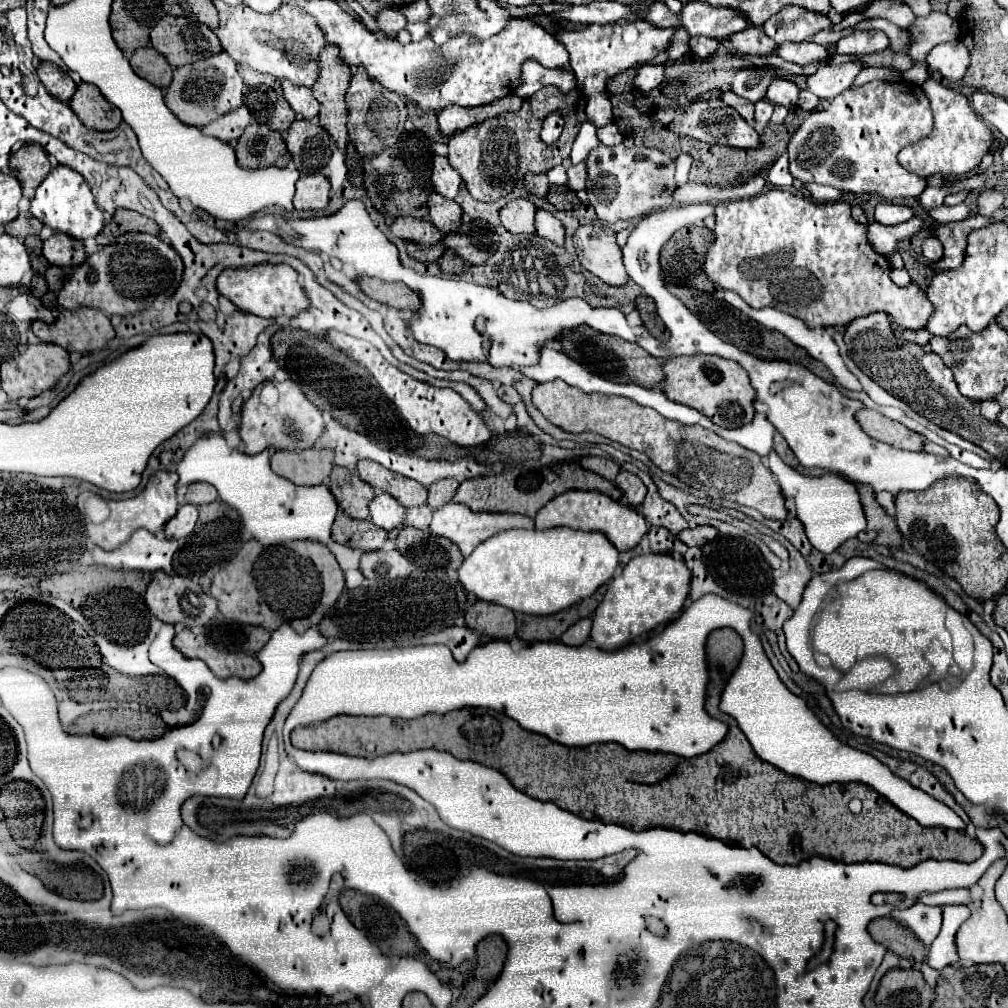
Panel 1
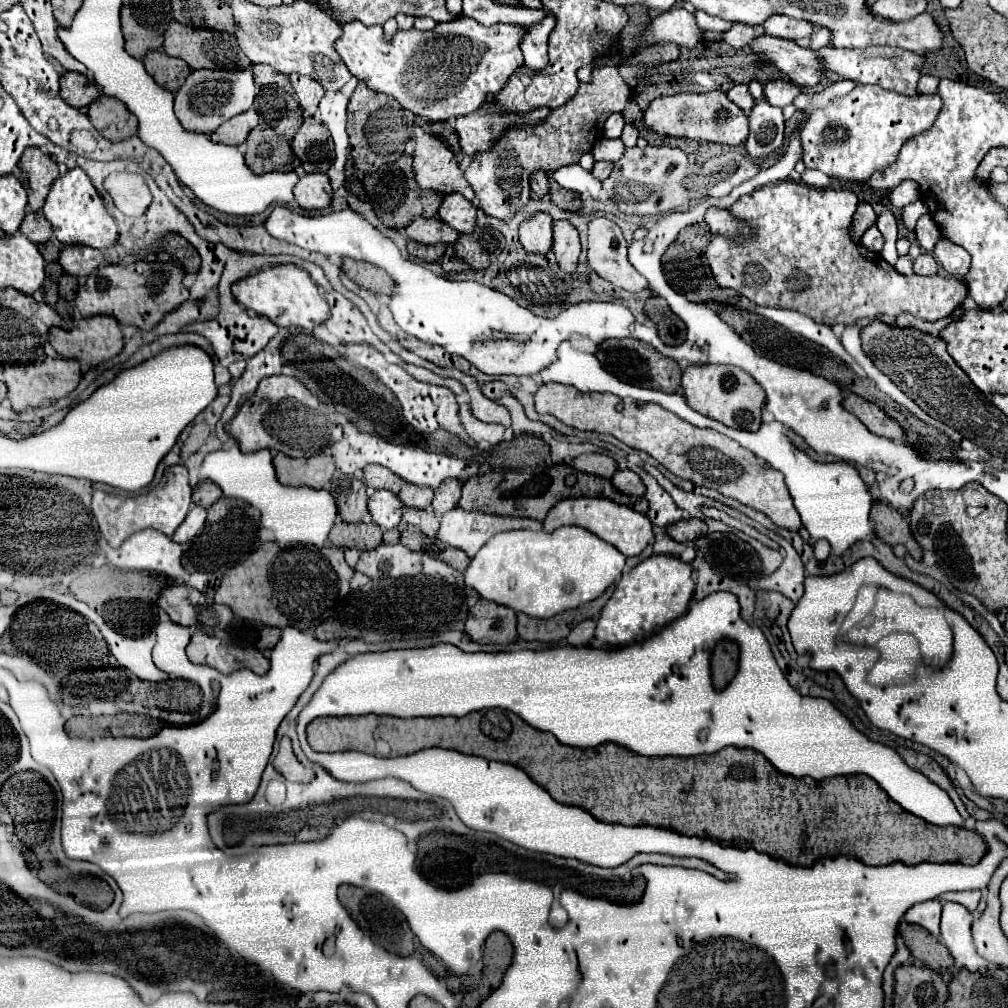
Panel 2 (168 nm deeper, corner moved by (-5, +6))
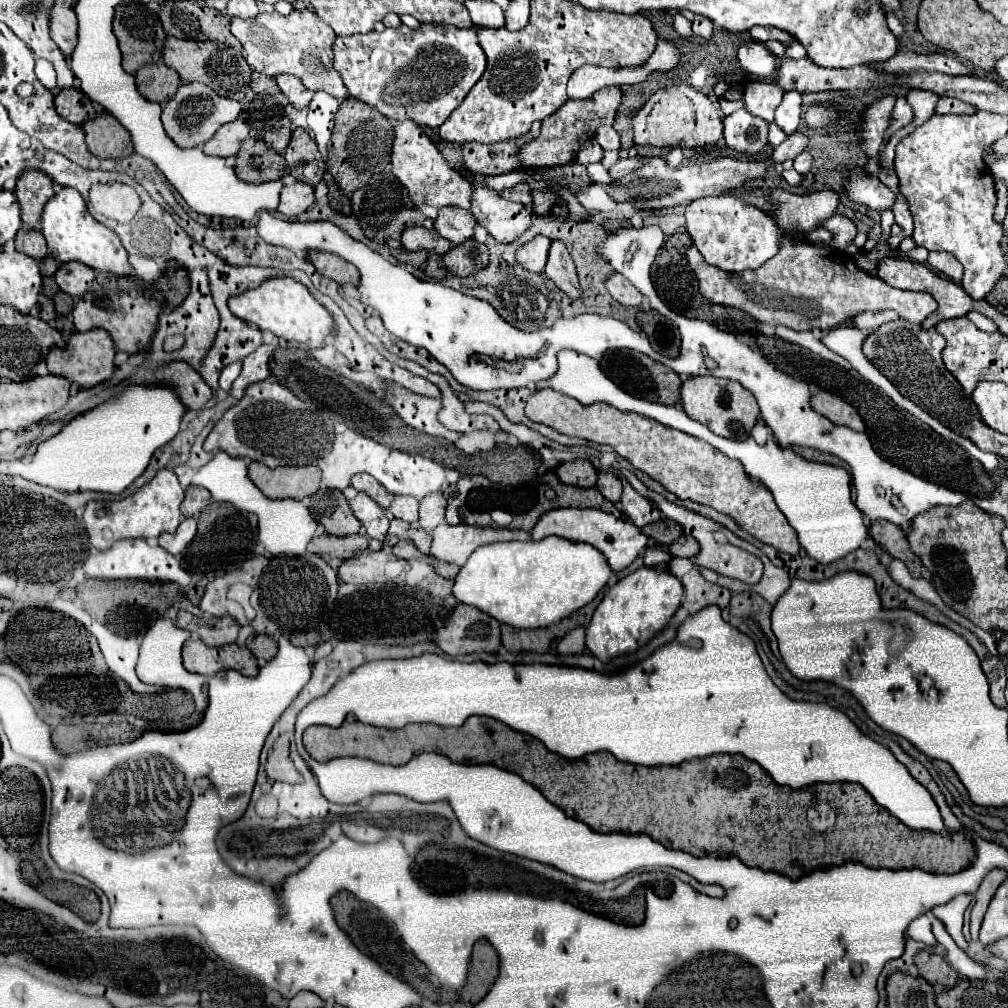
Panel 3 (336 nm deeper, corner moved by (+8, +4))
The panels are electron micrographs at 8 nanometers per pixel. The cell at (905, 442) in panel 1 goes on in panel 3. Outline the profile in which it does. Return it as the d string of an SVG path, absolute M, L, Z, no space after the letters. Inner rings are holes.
M818 391L816 395L812 395L810 405L816 413L824 415L826 419L830 419L834 425L846 425L854 431L864 431L864 423L858 415L858 411L848 405L846 401L842 401L838 395L828 393L828 391Z

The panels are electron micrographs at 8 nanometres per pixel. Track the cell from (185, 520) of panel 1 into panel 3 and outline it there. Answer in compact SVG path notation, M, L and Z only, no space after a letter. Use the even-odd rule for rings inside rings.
M188 517L180 523L176 533L162 533L158 537L158 545L164 547L170 555L180 555L186 549L186 545L192 541L194 535L196 535L196 521Z

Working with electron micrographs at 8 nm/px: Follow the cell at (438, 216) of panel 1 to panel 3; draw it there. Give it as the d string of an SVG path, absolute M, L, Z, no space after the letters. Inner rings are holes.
M442 207L434 223L434 229L454 245L460 245L466 239L474 237L474 227L476 227L474 215L458 207Z

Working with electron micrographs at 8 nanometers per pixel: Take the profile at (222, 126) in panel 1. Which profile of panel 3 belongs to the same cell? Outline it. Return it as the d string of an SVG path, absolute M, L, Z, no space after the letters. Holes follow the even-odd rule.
M236 119L232 123L226 123L220 127L220 131L204 143L204 153L214 157L232 157L240 151L242 143L248 139L248 125L242 119Z

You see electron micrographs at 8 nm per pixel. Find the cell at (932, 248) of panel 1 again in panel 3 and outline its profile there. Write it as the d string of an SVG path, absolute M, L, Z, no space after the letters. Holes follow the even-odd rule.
M930 253L928 263L932 269L936 269L940 275L960 283L962 281L962 265L958 263L958 259L954 259L954 255L950 253Z

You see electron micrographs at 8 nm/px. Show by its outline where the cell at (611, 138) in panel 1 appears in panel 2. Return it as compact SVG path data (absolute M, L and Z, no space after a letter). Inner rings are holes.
M603 137L595 143L595 149L591 149L591 153L595 155L597 161L615 161L623 153L623 149L625 149L625 145L621 143L621 139Z

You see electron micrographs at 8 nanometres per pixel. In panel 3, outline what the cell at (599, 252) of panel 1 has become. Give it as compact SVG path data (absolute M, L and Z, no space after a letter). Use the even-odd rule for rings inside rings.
M614 273L610 279L606 279L606 287L608 287L610 295L612 295L618 303L622 303L622 305L640 307L642 301L644 301L642 293L640 293L634 285L630 285L630 283L628 283L622 275L618 275L618 273Z

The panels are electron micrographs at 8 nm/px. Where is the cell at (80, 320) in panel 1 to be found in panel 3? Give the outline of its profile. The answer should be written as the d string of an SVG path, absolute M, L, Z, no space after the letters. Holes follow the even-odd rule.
M92 329L88 333L72 333L66 349L52 349L48 353L46 365L52 375L66 377L70 383L78 385L80 389L90 389L112 377L116 367L114 355L116 355L116 347L110 335L104 329Z

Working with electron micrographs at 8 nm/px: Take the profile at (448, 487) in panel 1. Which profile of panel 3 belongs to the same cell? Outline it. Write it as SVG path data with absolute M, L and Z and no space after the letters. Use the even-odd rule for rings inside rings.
M430 493L420 501L420 527L424 531L434 531L438 523L444 521L444 511L446 511L446 499L442 493Z

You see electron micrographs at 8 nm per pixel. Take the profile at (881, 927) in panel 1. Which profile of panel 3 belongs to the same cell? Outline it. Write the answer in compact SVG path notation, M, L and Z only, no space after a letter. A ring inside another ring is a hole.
M922 951L916 955L914 961L916 961L916 967L920 971L920 977L932 985L940 983L942 987L948 989L948 987L954 987L954 983L958 983L958 979L960 979L960 975L938 953Z

